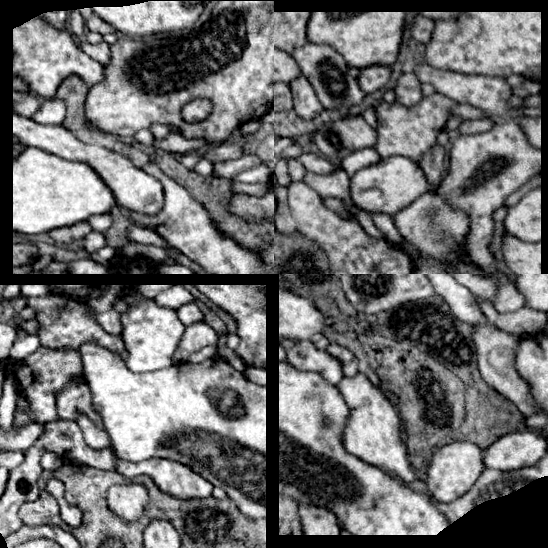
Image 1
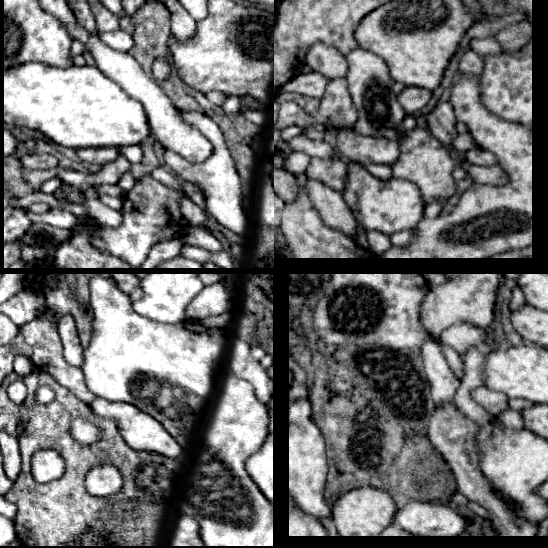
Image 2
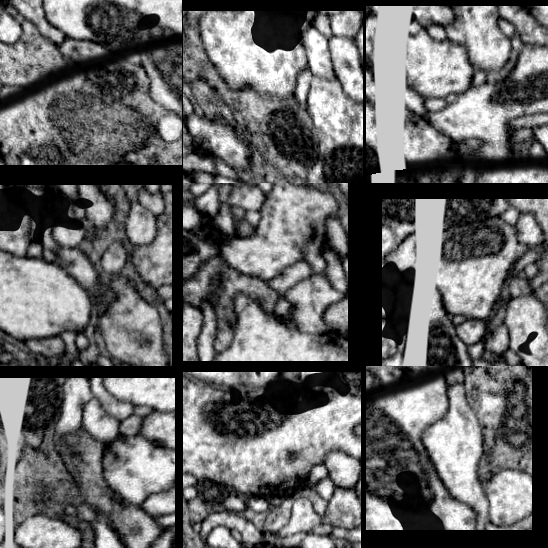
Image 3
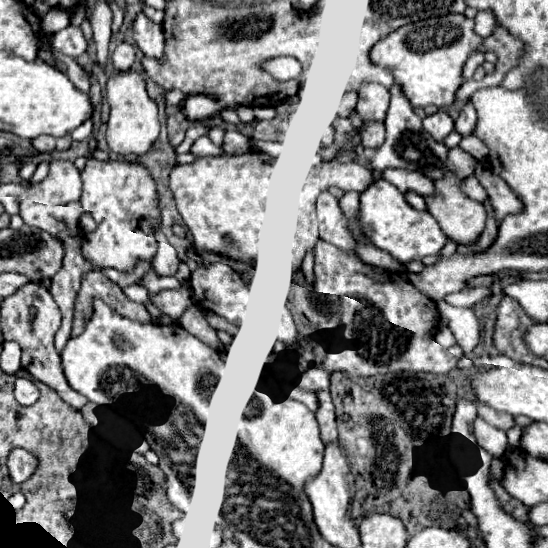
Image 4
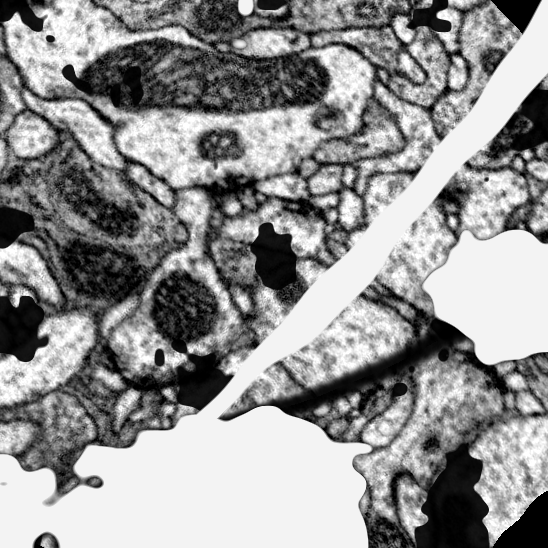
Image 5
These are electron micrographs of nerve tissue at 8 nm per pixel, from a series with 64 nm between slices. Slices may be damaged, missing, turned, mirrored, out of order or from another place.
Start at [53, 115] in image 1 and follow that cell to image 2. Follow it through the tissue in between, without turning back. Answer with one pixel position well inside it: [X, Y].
[121, 41]

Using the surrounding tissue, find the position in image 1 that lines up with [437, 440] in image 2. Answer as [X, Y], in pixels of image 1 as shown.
[490, 377]

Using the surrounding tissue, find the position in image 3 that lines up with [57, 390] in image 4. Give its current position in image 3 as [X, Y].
[35, 27]

